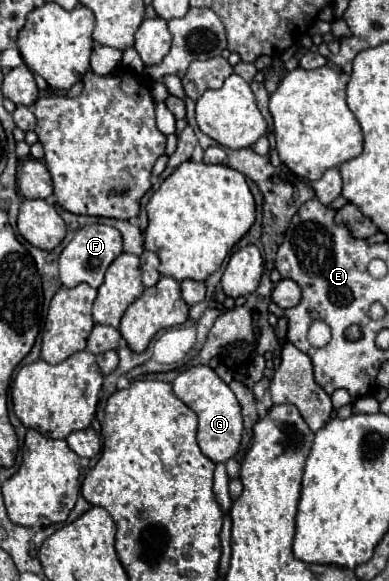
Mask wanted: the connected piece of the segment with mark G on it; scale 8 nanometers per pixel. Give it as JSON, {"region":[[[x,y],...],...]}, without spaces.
{"region":[[[195,366],[189,370],[183,370],[175,380],[173,380],[173,392],[175,396],[185,402],[199,418],[199,430],[197,430],[197,442],[201,452],[215,464],[227,462],[229,458],[235,456],[241,434],[243,434],[243,420],[241,420],[241,410],[235,394],[231,388],[213,372],[209,366]]]}

